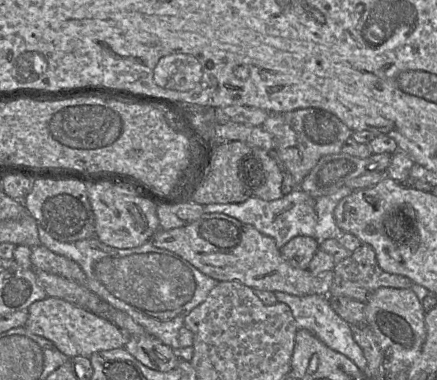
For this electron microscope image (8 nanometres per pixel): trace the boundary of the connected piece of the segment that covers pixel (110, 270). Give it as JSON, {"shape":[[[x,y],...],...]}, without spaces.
{"shape":[[[38,226],[40,244],[52,252],[72,259],[80,265],[87,277],[87,287],[115,308],[126,312],[142,325],[146,332],[175,350],[178,348],[178,333],[184,326],[185,317],[201,304],[219,281],[200,272],[180,255],[154,246],[154,235],[143,245],[131,249],[117,249],[92,237],[75,242],[60,242]]]}

